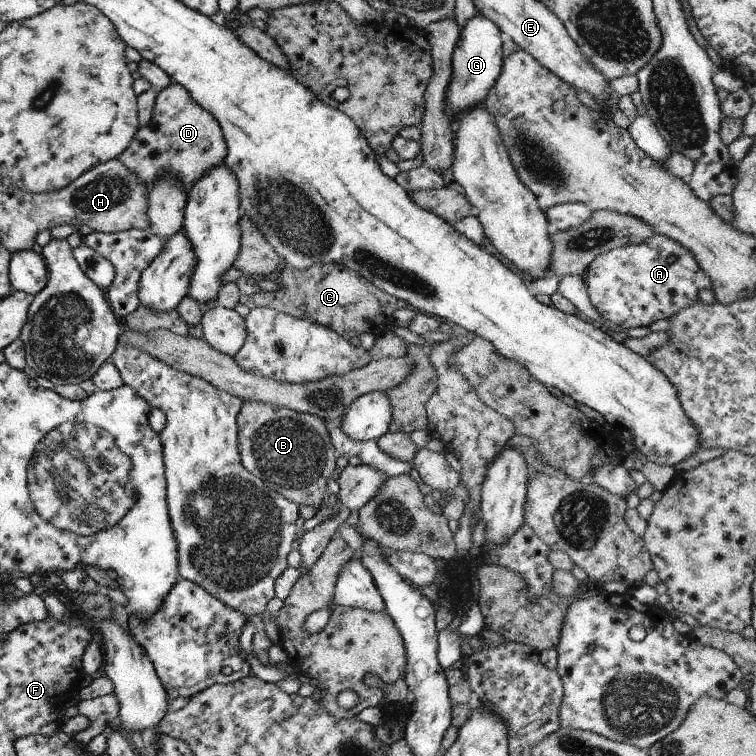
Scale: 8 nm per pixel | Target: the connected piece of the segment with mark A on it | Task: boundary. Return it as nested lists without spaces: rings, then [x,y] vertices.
[[[653,235],[638,245],[619,247],[595,256],[585,269],[584,280],[592,307],[605,320],[623,329],[648,327],[652,322],[670,319],[677,311],[691,306],[698,300],[699,289],[712,288],[710,278],[699,268],[695,257],[676,240],[665,235]]]

